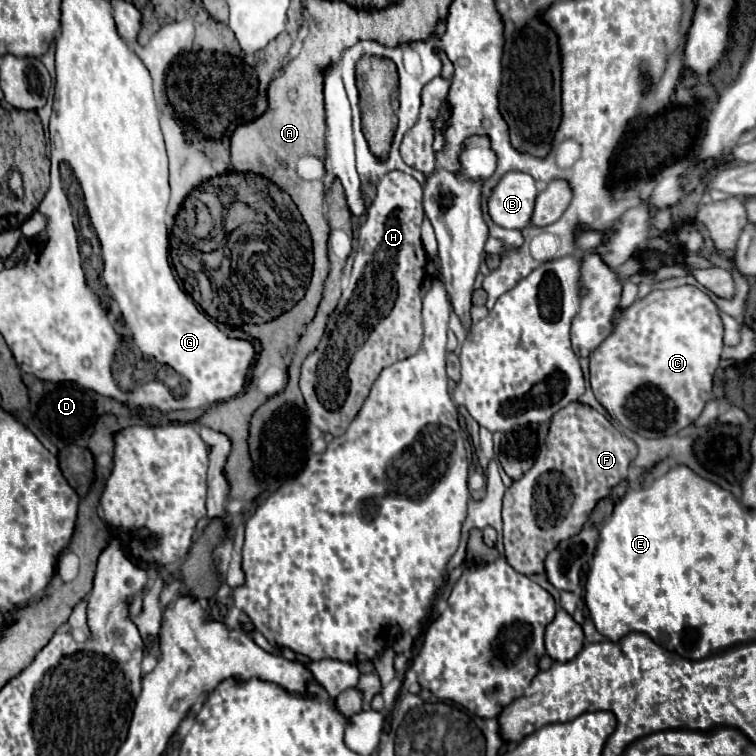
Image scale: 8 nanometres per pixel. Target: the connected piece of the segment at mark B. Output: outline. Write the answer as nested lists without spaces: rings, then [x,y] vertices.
[[[507,173],[489,197],[489,215],[505,229],[525,229],[531,225],[537,195],[539,185],[531,175]]]

